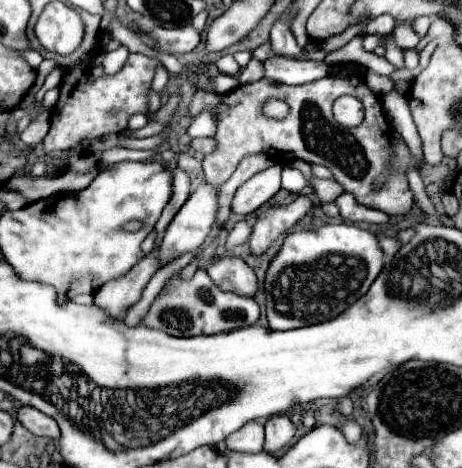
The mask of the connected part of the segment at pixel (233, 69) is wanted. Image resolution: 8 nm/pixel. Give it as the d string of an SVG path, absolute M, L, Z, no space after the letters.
M223 55L223 57L219 57L217 61L215 61L215 65L217 65L217 69L221 71L221 73L225 73L225 75L237 75L239 73L239 65L237 65L237 61L233 59L233 55Z

